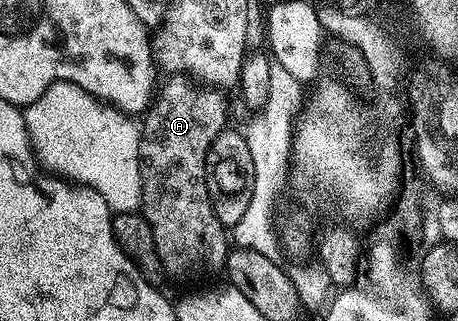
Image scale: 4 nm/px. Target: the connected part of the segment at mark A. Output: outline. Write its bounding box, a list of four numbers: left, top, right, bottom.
[139,77,231,283]

